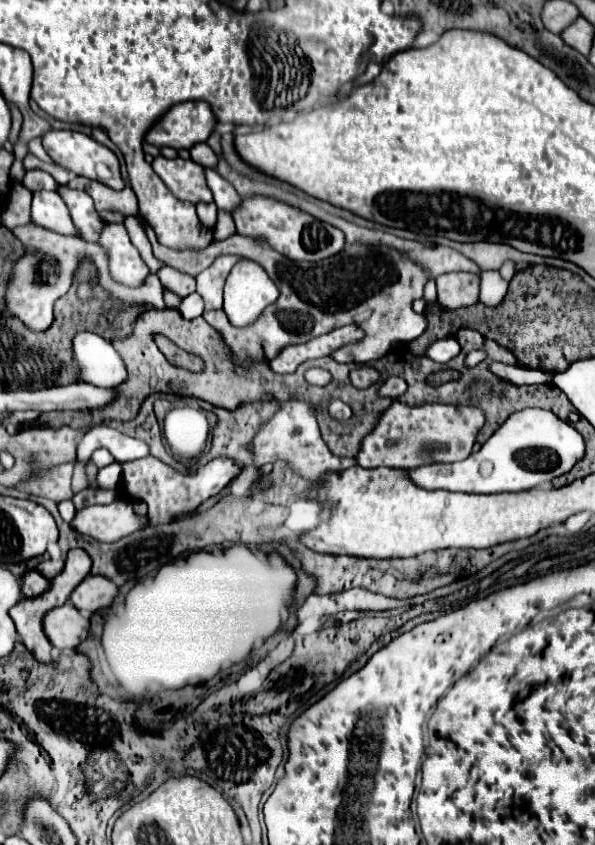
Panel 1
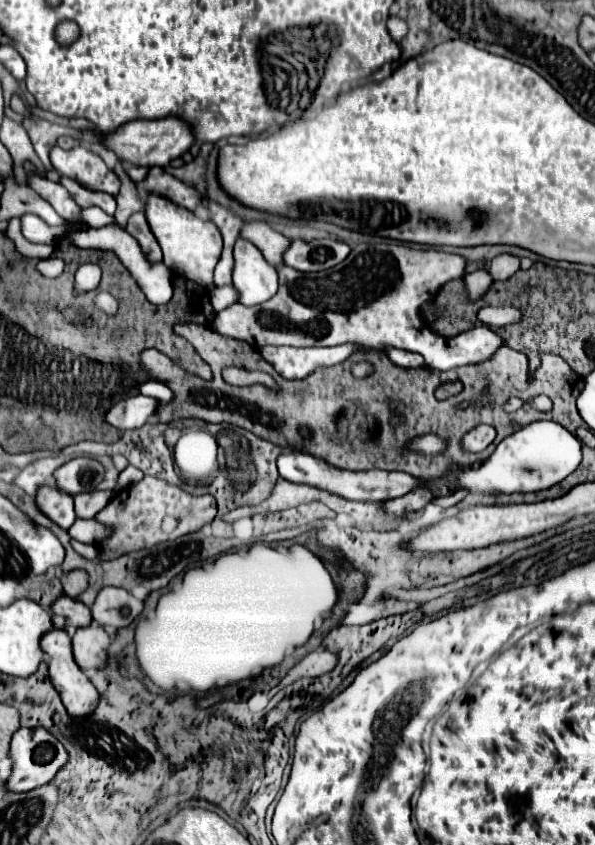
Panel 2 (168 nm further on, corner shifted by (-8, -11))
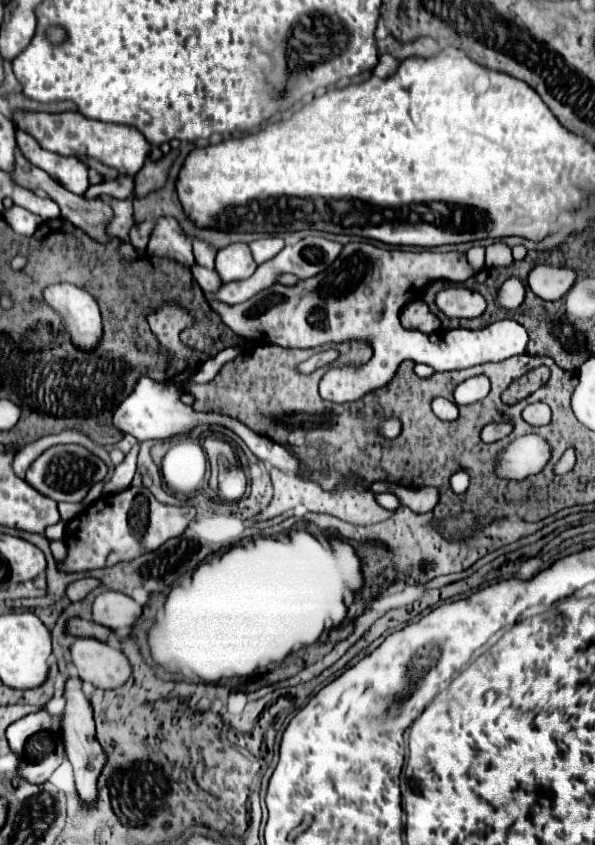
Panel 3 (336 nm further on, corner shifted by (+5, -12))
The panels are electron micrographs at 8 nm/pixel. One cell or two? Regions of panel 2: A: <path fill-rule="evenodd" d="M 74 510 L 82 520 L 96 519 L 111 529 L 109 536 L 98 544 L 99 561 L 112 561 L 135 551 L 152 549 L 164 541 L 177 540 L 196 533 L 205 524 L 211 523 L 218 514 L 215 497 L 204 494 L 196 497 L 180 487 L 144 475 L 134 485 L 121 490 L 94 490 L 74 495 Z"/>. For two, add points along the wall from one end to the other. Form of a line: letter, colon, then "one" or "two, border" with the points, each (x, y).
A: two, border (115, 491), (106, 504), (95, 517)

